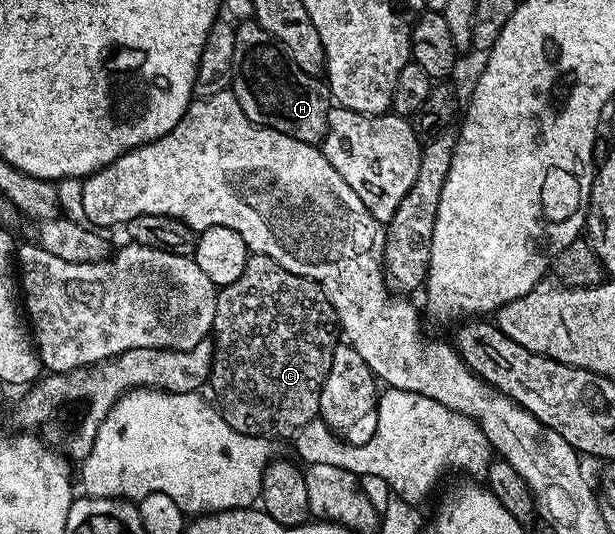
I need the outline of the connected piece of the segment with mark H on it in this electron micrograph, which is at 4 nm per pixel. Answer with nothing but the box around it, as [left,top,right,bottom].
[231,19,333,145]

